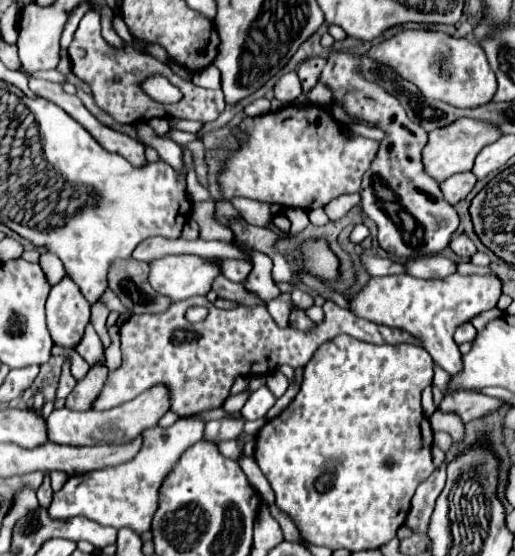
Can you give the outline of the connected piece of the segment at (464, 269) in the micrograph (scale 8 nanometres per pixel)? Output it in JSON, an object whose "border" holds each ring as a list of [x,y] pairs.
{"border":[[[465,261],[465,263],[459,263],[459,273],[461,275],[489,275],[493,273],[491,267],[475,267],[473,263]]]}

